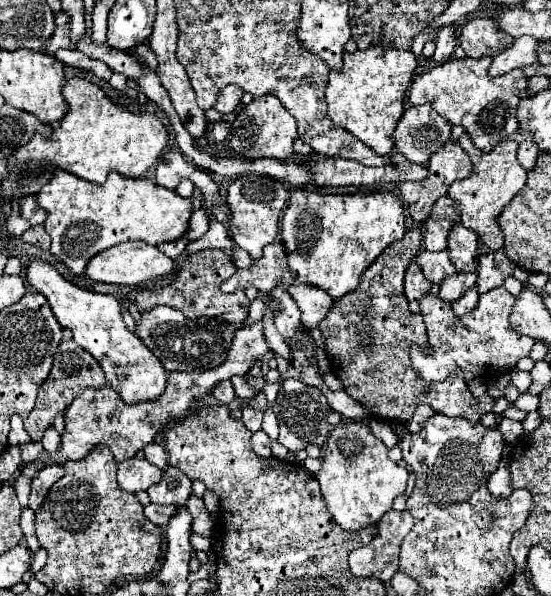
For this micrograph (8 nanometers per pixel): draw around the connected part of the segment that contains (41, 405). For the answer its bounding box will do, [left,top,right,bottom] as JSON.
[24,330,106,440]

